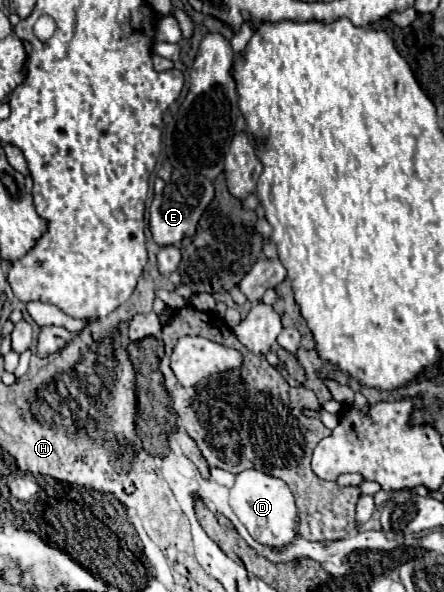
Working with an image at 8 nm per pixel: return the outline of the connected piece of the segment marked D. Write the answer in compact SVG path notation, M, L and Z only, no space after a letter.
M247 470L237 474L235 486L231 488L231 508L247 528L247 532L263 546L273 550L283 550L291 546L297 536L297 506L289 486L273 476L267 476L259 470Z

